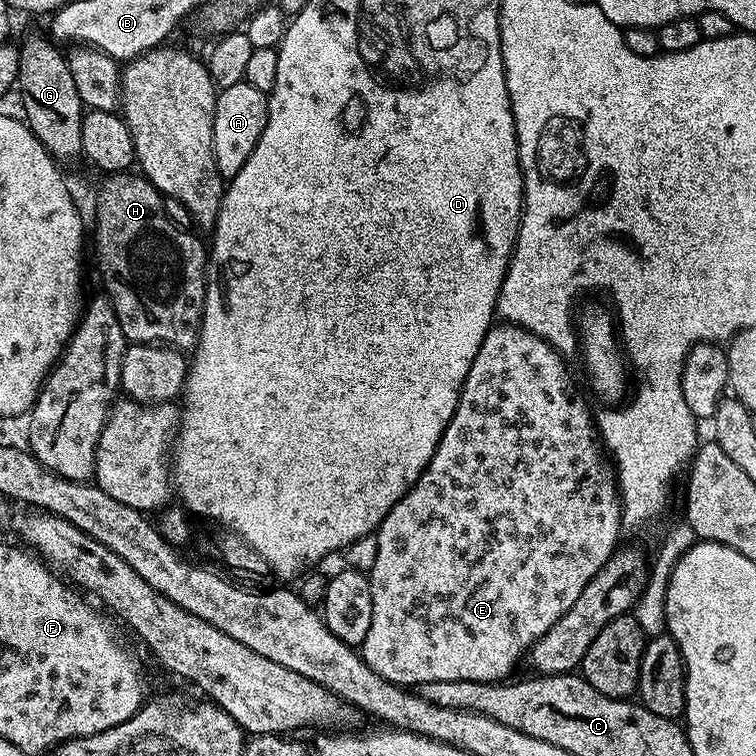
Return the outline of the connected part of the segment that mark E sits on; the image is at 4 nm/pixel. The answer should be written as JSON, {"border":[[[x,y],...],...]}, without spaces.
{"border":[[[500,322],[488,329],[482,346],[470,366],[470,374],[466,374],[466,382],[460,391],[458,406],[454,410],[454,414],[450,418],[442,438],[438,442],[434,458],[430,458],[426,470],[418,478],[418,482],[395,504],[390,510],[390,514],[386,514],[386,518],[374,533],[378,542],[378,558],[374,558],[374,566],[368,577],[370,592],[373,595],[373,618],[370,620],[370,628],[362,645],[362,655],[365,662],[374,671],[382,674],[382,678],[386,678],[390,682],[401,686],[419,686],[426,682],[448,682],[450,680],[491,680],[500,682],[505,678],[511,677],[515,673],[512,671],[515,670],[516,663],[523,656],[525,659],[526,653],[531,649],[533,642],[538,638],[542,638],[542,634],[546,634],[546,630],[550,630],[550,626],[554,626],[554,622],[558,622],[558,618],[562,618],[562,614],[566,614],[566,610],[570,610],[570,606],[574,606],[574,601],[578,598],[578,594],[582,594],[582,590],[586,590],[586,586],[596,577],[598,570],[611,558],[613,552],[617,551],[618,545],[621,543],[621,541],[619,542],[620,532],[622,533],[620,490],[616,487],[616,474],[613,465],[606,459],[605,449],[601,445],[600,437],[596,430],[593,409],[588,409],[588,404],[583,400],[583,395],[579,391],[570,392],[570,396],[564,396],[560,392],[562,378],[544,378],[544,348],[546,346],[547,343],[544,340],[541,344],[538,344],[538,337],[534,333],[525,328],[519,328],[516,324]]]}

